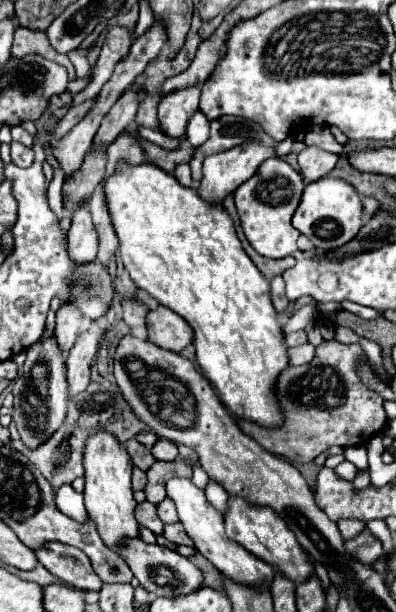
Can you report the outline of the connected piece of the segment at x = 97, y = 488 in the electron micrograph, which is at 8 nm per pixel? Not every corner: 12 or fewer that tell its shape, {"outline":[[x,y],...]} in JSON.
{"outline":[[88,432],[84,502],[108,548],[138,536],[132,460]]}

